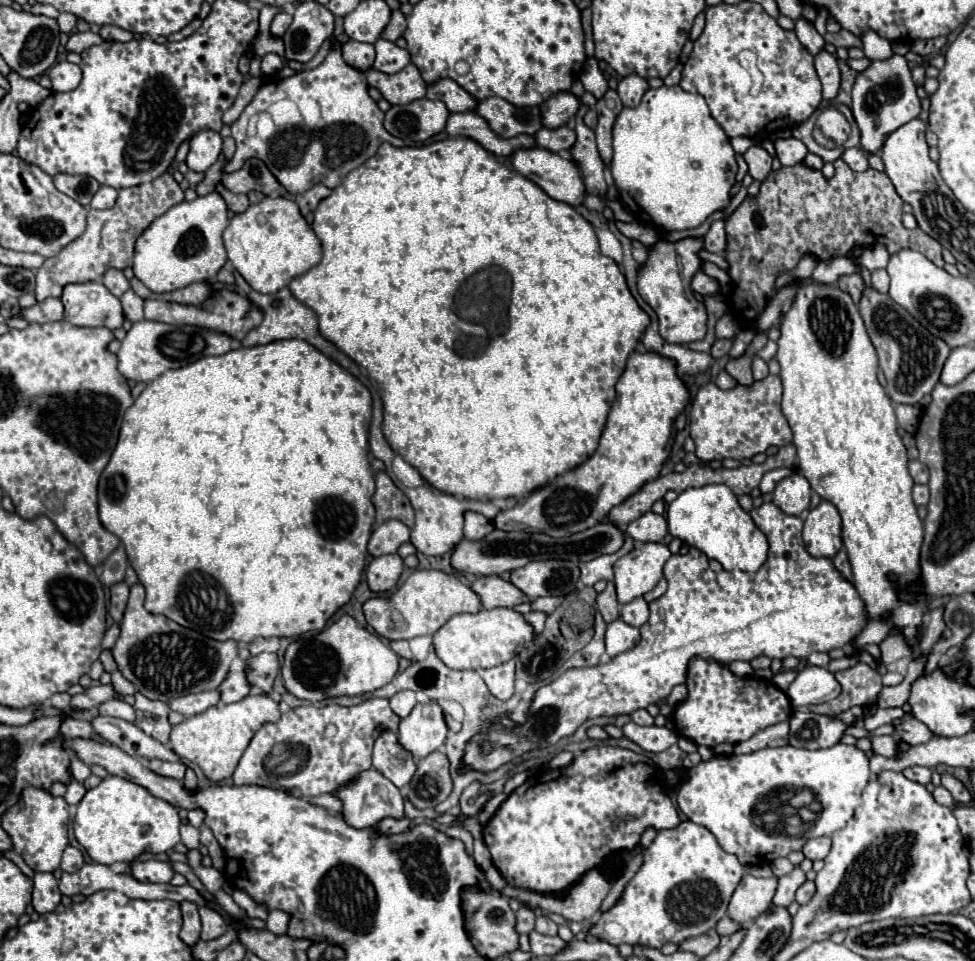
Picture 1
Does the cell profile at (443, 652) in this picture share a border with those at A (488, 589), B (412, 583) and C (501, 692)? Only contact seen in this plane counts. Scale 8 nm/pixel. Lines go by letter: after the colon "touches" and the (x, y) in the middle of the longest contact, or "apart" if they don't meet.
A: touches (497, 607)
B: touches (455, 615)
C: touches (500, 664)

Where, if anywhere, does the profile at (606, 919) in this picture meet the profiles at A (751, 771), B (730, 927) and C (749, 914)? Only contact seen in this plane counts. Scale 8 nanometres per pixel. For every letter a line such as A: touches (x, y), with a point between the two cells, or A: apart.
A: touches (716, 840)
B: touches (719, 919)
C: touches (734, 891)

